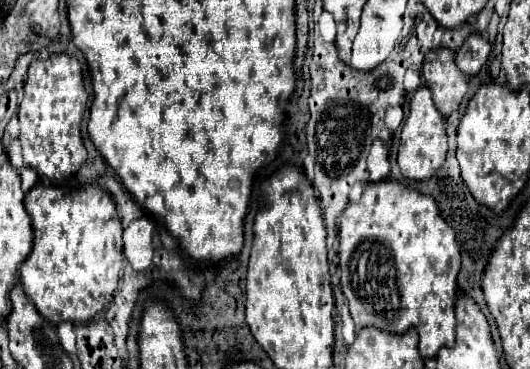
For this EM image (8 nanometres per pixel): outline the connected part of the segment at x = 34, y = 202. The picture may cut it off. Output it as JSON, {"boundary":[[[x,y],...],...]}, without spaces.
{"boundary":[[[97,184],[84,185],[67,195],[59,187],[35,185],[25,195],[25,209],[33,225],[33,251],[21,265],[21,283],[25,295],[35,303],[37,311],[51,323],[91,321],[99,311],[107,309],[113,299],[117,281],[123,275],[123,243],[121,219],[115,201]]]}

